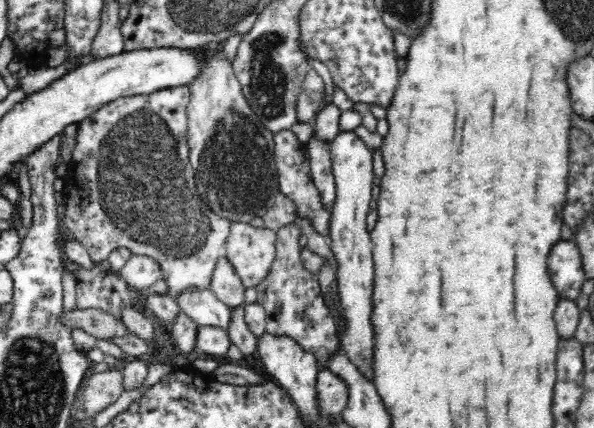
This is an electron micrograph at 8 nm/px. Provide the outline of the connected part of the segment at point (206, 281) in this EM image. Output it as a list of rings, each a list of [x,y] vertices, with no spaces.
[[[177,87],[174,89],[158,90],[148,95],[140,94],[118,98],[102,106],[100,110],[96,110],[96,112],[90,114],[90,117],[84,118],[84,120],[78,123],[76,146],[74,146],[72,151],[73,159],[64,176],[65,189],[62,193],[64,194],[64,198],[66,198],[66,211],[60,216],[62,222],[64,222],[64,226],[68,228],[68,232],[70,232],[79,243],[84,245],[84,248],[86,248],[94,263],[107,260],[112,250],[122,248],[122,246],[129,248],[132,254],[151,256],[156,262],[159,262],[163,280],[165,280],[167,284],[166,293],[174,300],[176,300],[176,296],[178,296],[182,290],[188,290],[190,288],[204,290],[210,287],[214,266],[216,266],[216,262],[218,262],[220,256],[225,256],[224,241],[230,234],[232,223],[214,214],[197,194],[195,172],[189,159],[188,139],[186,139],[188,134],[187,107],[189,104],[189,93],[190,90],[188,87]]]

